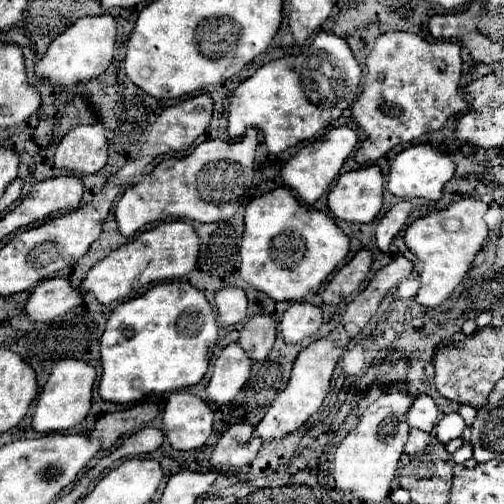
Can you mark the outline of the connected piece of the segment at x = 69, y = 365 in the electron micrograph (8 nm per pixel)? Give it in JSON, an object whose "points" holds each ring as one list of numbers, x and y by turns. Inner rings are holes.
{"points":[[64,358,62,362,56,362,46,386,38,396,32,428,40,434,52,434,52,432,70,430,72,426,80,424,88,416,88,410,92,406,94,380,96,380,96,368,86,360]]}

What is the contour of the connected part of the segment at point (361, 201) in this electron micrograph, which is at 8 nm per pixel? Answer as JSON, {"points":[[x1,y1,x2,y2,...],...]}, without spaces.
{"points":[[380,166,358,168,338,178,328,194,328,208,346,222,372,222,384,202,384,176]]}

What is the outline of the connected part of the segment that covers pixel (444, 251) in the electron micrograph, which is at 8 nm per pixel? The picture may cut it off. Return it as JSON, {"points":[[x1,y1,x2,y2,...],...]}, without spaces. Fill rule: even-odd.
{"points":[[464,198,460,202,450,204,446,210,432,212,416,222,412,222,404,232,404,244,418,256,420,260,420,280,422,286,416,294,416,302,422,306,440,306,452,290,462,282,462,278,472,268,474,258,480,254,484,240,488,238,488,226,484,222,484,214,488,204,478,198]]}

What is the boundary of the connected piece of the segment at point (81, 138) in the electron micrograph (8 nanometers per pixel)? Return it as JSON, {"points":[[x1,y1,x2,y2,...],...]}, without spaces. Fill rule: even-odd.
{"points":[[96,124,76,126,66,132,56,148,56,168,74,174,94,174,108,160,106,128]]}

